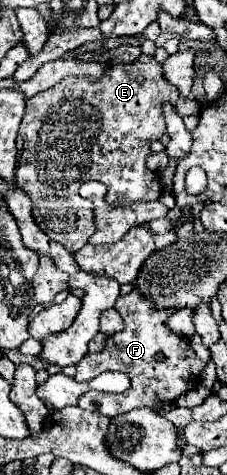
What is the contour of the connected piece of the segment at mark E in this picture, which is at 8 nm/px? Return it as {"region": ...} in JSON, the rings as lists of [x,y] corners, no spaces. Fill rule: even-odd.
{"region":[[[140,55],[140,59],[136,59],[134,63],[128,63],[128,65],[124,65],[124,63],[110,65],[108,71],[106,71],[106,75],[100,77],[100,79],[90,79],[90,77],[66,77],[66,79],[60,81],[58,85],[42,91],[42,93],[38,93],[38,95],[34,95],[34,97],[30,97],[30,99],[26,101],[26,113],[24,113],[22,123],[20,123],[20,135],[24,137],[24,145],[22,145],[22,151],[20,151],[20,157],[18,157],[16,183],[18,183],[18,187],[22,187],[22,191],[32,199],[32,217],[34,217],[36,225],[38,225],[52,241],[58,241],[58,243],[62,243],[70,253],[76,253],[76,251],[82,249],[82,247],[88,243],[88,239],[92,237],[92,233],[94,233],[94,229],[96,229],[96,225],[94,225],[94,205],[92,205],[92,201],[82,199],[82,197],[78,195],[78,189],[80,189],[80,185],[82,185],[84,181],[96,179],[96,181],[102,181],[104,185],[108,185],[106,203],[118,203],[118,205],[122,205],[122,203],[134,203],[134,201],[156,201],[156,199],[162,195],[162,187],[160,187],[158,175],[156,175],[154,171],[148,171],[146,159],[148,159],[148,155],[152,153],[150,143],[156,141],[156,139],[160,139],[160,137],[164,135],[164,131],[166,131],[164,117],[162,117],[162,113],[160,113],[160,105],[162,105],[164,101],[172,101],[174,107],[178,109],[178,113],[180,113],[182,117],[186,117],[186,115],[198,115],[198,113],[200,113],[200,103],[198,103],[196,99],[182,97],[180,91],[178,91],[172,83],[168,83],[168,81],[164,79],[162,65],[160,65],[158,61],[154,61],[154,57],[148,57],[148,55]]]}

